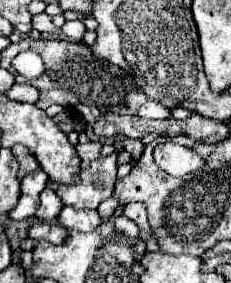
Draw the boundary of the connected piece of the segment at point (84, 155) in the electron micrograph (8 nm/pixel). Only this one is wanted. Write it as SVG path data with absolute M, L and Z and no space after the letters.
M87 142L87 144L77 144L75 146L79 158L81 158L81 168L89 166L95 158L99 158L99 150L101 150L101 144L99 142Z

